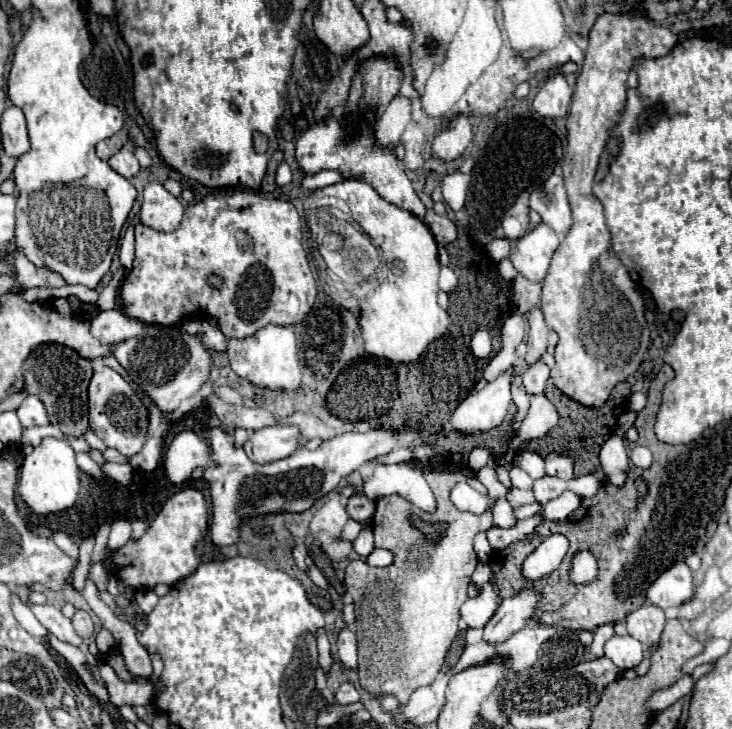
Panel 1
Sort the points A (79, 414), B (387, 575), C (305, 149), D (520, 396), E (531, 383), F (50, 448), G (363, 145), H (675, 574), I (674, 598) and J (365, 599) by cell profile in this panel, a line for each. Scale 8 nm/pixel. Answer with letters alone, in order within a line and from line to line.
A
B J
C G
D
E
F
H I

